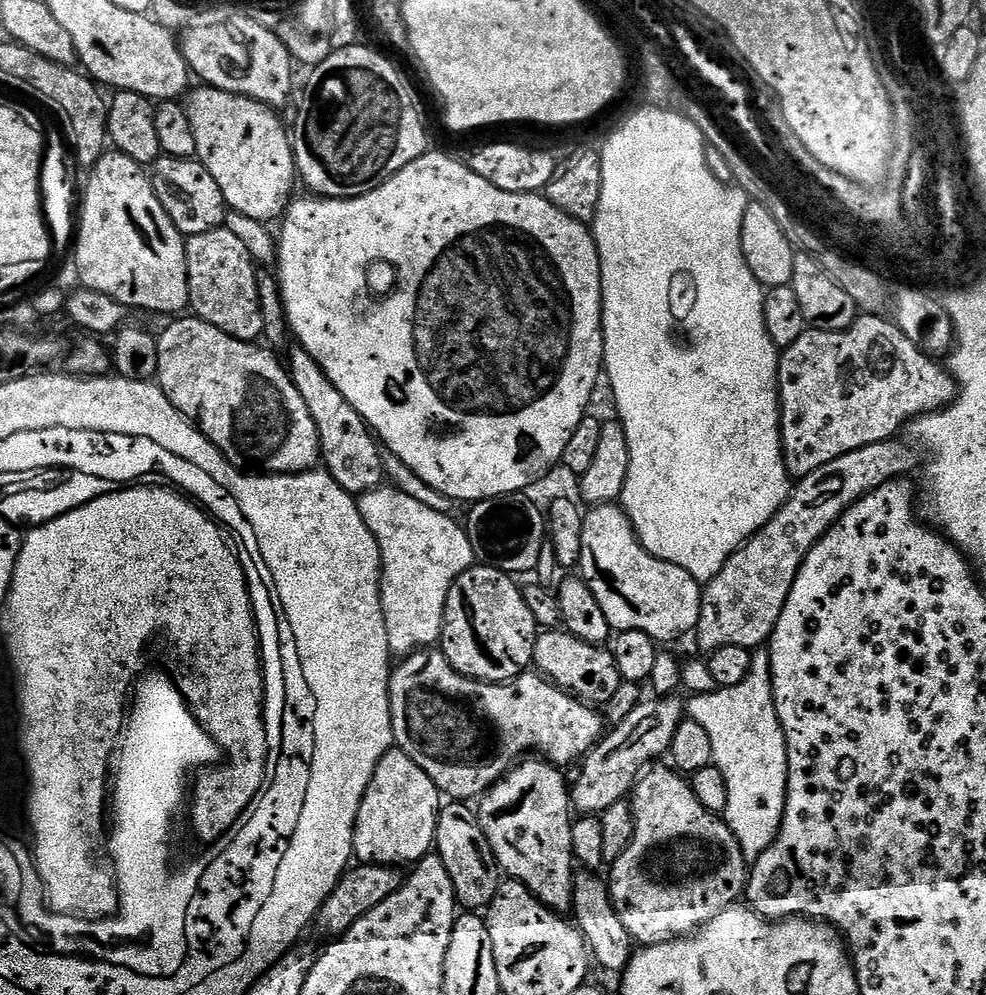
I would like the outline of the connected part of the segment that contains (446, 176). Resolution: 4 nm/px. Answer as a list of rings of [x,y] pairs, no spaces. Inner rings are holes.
[[[429,150],[414,162],[407,164],[402,170],[398,170],[398,174],[394,174],[389,180],[382,182],[382,186],[378,186],[358,198],[330,200],[315,194],[304,194],[301,200],[300,197],[293,199],[282,217],[280,226],[276,246],[276,259],[278,269],[280,268],[278,281],[291,335],[322,366],[326,378],[330,378],[330,382],[343,394],[346,402],[350,402],[350,406],[354,406],[354,410],[358,410],[358,414],[378,437],[379,443],[387,451],[389,448],[422,483],[429,484],[434,491],[441,492],[442,495],[449,496],[452,500],[468,500],[467,502],[489,500],[495,496],[511,496],[523,493],[535,480],[542,479],[555,464],[559,465],[563,461],[566,442],[570,442],[570,438],[574,438],[574,430],[578,430],[578,426],[584,421],[585,416],[589,415],[588,403],[592,400],[592,391],[595,390],[596,383],[599,380],[601,383],[604,366],[604,299],[602,298],[600,255],[596,249],[596,238],[592,235],[589,225],[585,221],[575,220],[570,214],[558,210],[558,206],[551,204],[547,195],[534,192],[510,194],[506,190],[498,190],[498,186],[486,182],[486,178],[474,174],[472,167],[465,161],[463,164],[462,161],[455,160],[454,157],[447,156],[444,152]]]

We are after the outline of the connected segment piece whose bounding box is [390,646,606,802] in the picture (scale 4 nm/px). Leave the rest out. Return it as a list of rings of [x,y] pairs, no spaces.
[[[436,646],[420,648],[393,667],[390,708],[395,747],[410,754],[410,758],[430,774],[445,797],[463,802],[483,796],[512,771],[517,761],[529,754],[539,754],[557,766],[575,765],[596,747],[606,728],[605,717],[595,707],[569,696],[563,688],[557,688],[551,680],[535,671],[529,670],[511,682],[487,684],[485,680],[475,680],[454,670],[446,654]]]

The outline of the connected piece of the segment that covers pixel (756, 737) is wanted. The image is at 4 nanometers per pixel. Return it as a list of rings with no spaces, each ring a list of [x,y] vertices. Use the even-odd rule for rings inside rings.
[[[760,650],[753,655],[750,674],[746,674],[746,678],[738,682],[738,686],[717,687],[710,694],[693,695],[691,699],[686,704],[687,719],[698,722],[698,726],[705,728],[706,734],[710,734],[710,743],[714,745],[713,765],[722,770],[722,778],[726,778],[730,790],[722,819],[738,838],[744,857],[749,862],[754,862],[774,843],[780,833],[780,824],[784,820],[784,803],[788,797],[788,743],[774,706],[772,669],[768,663],[767,651]]]

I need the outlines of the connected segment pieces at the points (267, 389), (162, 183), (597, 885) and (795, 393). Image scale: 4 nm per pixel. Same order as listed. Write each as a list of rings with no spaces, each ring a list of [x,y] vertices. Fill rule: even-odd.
[[[184,318],[173,319],[176,321],[174,321],[164,333],[161,331],[156,341],[156,345],[158,346],[158,370],[156,371],[155,379],[158,381],[160,389],[166,394],[166,398],[170,398],[173,406],[175,406],[187,420],[195,422],[200,431],[203,432],[205,438],[210,442],[214,442],[214,446],[218,446],[220,453],[227,456],[228,461],[241,470],[247,469],[247,464],[253,464],[253,466],[256,467],[253,469],[259,470],[264,474],[295,474],[315,469],[322,460],[318,430],[314,426],[314,418],[311,417],[305,399],[302,398],[298,386],[296,386],[292,380],[291,372],[283,363],[280,365],[281,357],[267,347],[261,346],[259,343],[234,338],[230,334],[226,334],[222,330],[210,326],[202,319],[180,319]]]
[[[161,154],[150,166],[150,179],[154,194],[158,194],[158,202],[162,202],[162,210],[170,214],[170,222],[174,222],[176,229],[185,238],[225,227],[229,206],[222,198],[222,189],[218,182],[214,182],[210,170],[206,170],[200,160]]]
[[[592,870],[577,871],[572,881],[572,912],[576,927],[584,935],[584,941],[588,943],[591,959],[595,963],[597,960],[608,972],[623,974],[632,960],[634,941],[626,926],[622,926],[618,918],[609,881],[605,877],[603,880],[600,874]]]
[[[860,314],[856,321],[847,330],[822,330],[821,328],[809,327],[798,338],[798,342],[791,344],[789,348],[780,352],[780,373],[778,374],[780,383],[780,433],[784,439],[784,464],[788,467],[788,475],[792,478],[809,476],[818,466],[826,466],[826,462],[834,462],[834,458],[842,458],[854,450],[862,450],[862,446],[874,446],[883,440],[893,439],[896,432],[905,427],[917,416],[924,416],[928,412],[938,412],[941,408],[948,407],[956,399],[958,385],[952,373],[948,371],[943,363],[937,362],[927,352],[923,352],[906,334],[902,334],[900,327],[891,319],[883,316],[872,316]]]

